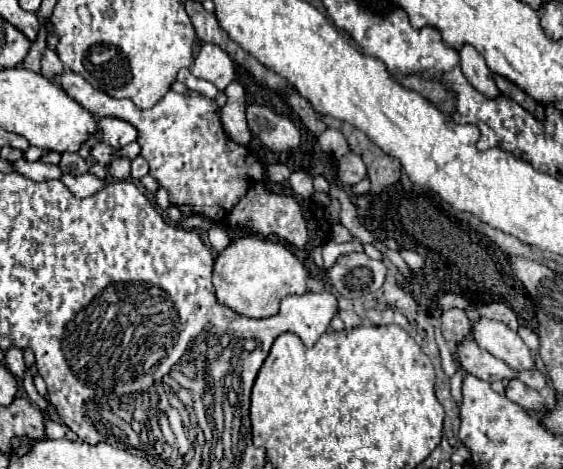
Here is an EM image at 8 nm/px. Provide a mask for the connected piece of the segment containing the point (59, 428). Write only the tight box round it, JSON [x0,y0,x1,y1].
[47,421,77,441]

